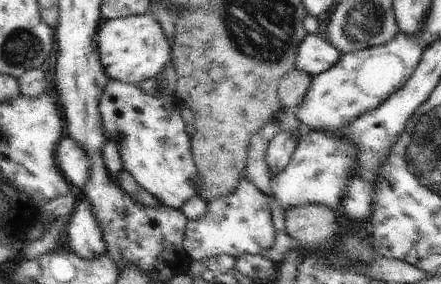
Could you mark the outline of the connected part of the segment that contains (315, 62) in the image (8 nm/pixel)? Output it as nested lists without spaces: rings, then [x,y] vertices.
[[[308,34],[298,45],[296,69],[316,76],[330,69],[340,56],[340,51],[332,47],[328,40],[318,37],[317,34]]]

